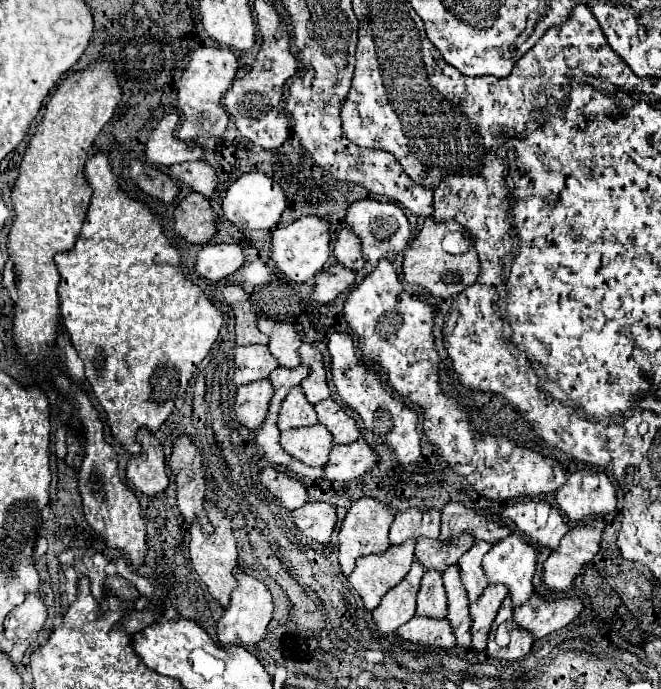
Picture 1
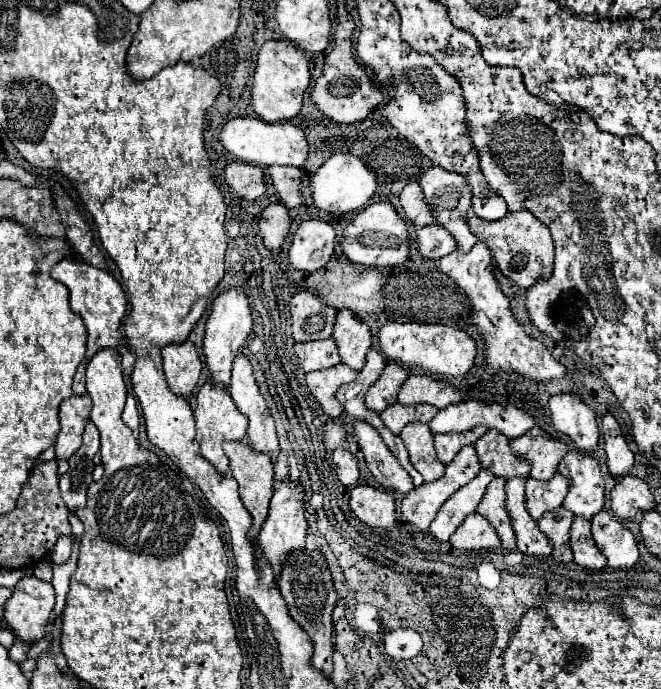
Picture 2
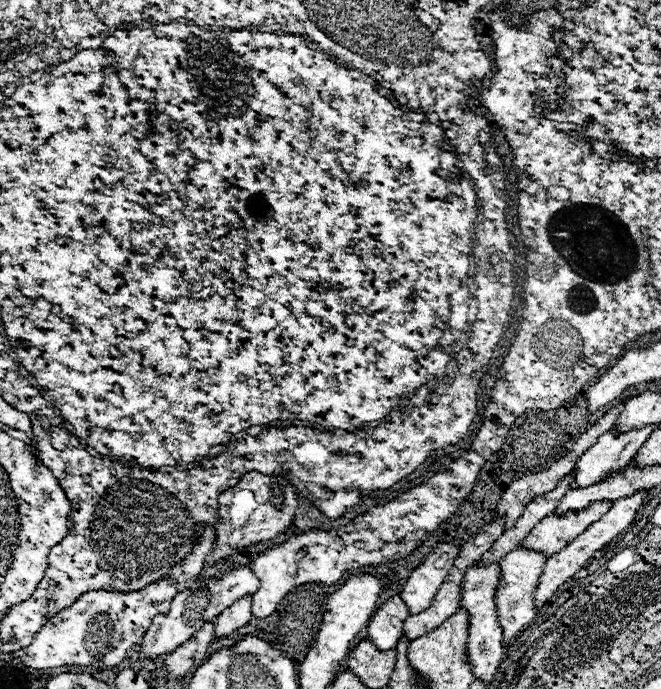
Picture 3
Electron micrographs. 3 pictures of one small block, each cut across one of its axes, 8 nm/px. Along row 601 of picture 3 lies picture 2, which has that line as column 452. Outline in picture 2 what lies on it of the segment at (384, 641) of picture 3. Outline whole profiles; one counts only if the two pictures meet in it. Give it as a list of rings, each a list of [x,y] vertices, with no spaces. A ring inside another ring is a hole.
[[[420,374],[408,376],[398,392],[398,402],[406,406],[432,404],[436,408],[446,408],[448,404],[460,402],[460,400],[462,400],[462,392],[458,392],[456,388]]]

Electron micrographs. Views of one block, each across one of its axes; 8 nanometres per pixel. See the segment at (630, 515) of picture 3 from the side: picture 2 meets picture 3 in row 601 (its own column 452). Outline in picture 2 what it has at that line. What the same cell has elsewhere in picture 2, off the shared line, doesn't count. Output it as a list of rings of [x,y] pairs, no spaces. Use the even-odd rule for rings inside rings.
[[[470,514],[450,538],[454,550],[496,550],[500,548],[500,538],[496,530],[478,514]]]

